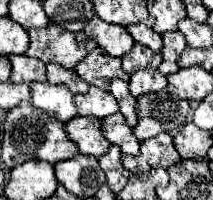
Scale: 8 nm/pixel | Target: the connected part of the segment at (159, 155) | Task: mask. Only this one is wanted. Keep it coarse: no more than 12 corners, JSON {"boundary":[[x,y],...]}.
{"boundary":[[167,133],[141,143],[137,157],[121,157],[131,173],[169,169],[179,161]]}

